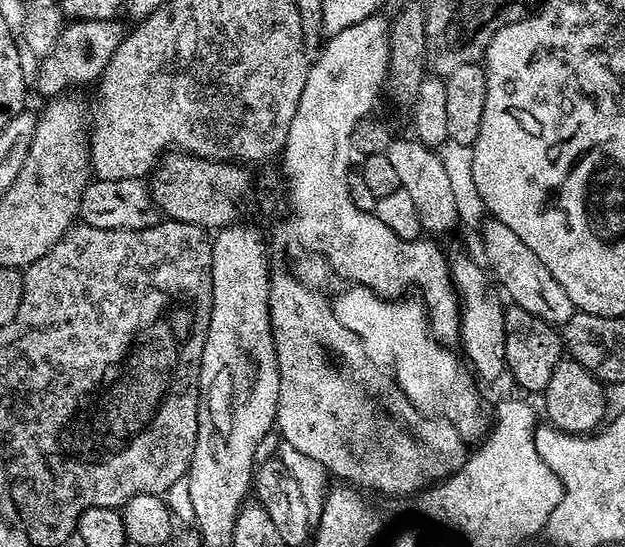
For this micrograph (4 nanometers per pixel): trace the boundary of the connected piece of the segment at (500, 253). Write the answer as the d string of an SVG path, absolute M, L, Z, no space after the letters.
M490 217L480 227L479 234L485 245L488 269L495 282L497 277L498 284L505 289L508 301L523 308L523 312L531 312L531 316L539 316L539 320L558 328L564 327L566 320L575 313L575 307L571 304L571 296L563 292L563 284L559 284L559 280L547 272L547 264L543 264L543 260L539 260L539 256L535 256L535 252L531 252L531 248L527 248L527 244L523 244L523 240L519 240L511 228L507 228L507 224L495 217Z

